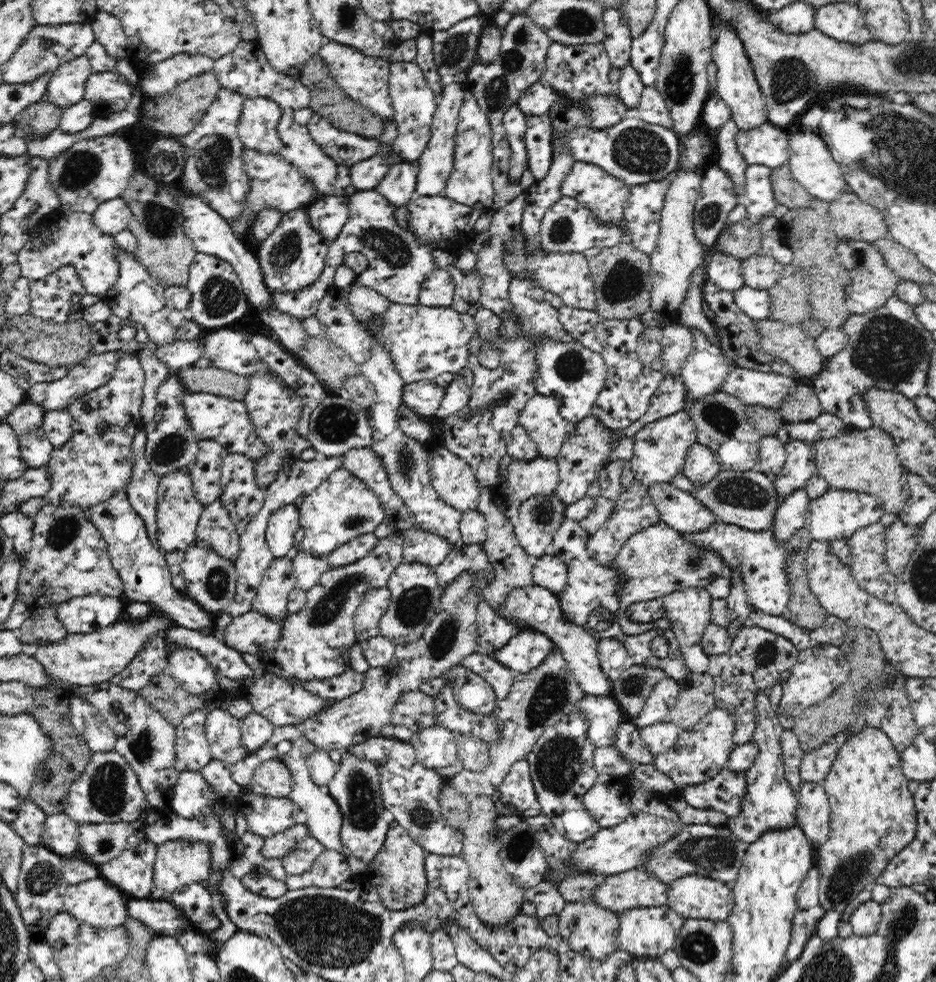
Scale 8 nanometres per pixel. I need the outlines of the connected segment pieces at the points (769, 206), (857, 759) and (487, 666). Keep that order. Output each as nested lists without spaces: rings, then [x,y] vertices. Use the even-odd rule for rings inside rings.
[[[750,164],[745,170],[745,186],[740,194],[740,204],[746,217],[759,220],[770,216],[777,205],[771,185],[771,168],[762,164]]]
[[[863,728],[851,736],[838,751],[830,773],[821,782],[829,799],[831,809],[830,832],[824,845],[815,846],[814,866],[820,873],[818,886],[817,914],[834,910],[842,914],[846,905],[862,892],[863,888],[879,881],[886,865],[901,852],[914,838],[916,832],[914,798],[908,790],[908,778],[903,774],[900,753],[894,749],[882,729]]]
[[[490,653],[468,655],[462,660],[461,665],[484,678],[494,689],[497,699],[502,700],[508,696],[513,682],[510,669],[492,659]]]

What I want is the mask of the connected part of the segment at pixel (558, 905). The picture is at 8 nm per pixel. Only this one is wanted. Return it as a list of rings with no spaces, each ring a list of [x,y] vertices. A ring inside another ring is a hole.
[[[544,880],[532,888],[525,889],[524,894],[526,901],[530,900],[532,904],[535,904],[538,911],[536,917],[540,920],[546,918],[546,916],[559,916],[567,903],[558,892],[558,889],[554,887],[554,884],[548,880]]]

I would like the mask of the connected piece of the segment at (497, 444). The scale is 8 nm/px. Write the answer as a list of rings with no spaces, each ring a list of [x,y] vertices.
[[[481,308],[473,315],[473,320],[477,326],[478,334],[482,341],[490,339],[500,351],[500,365],[498,368],[488,369],[480,366],[477,356],[469,356],[467,368],[472,372],[474,383],[472,383],[472,393],[468,404],[460,412],[443,419],[442,426],[446,431],[444,447],[450,452],[463,458],[474,471],[476,479],[482,487],[491,487],[498,478],[499,464],[501,458],[507,454],[507,441],[513,428],[518,426],[518,419],[525,404],[536,396],[536,389],[532,382],[537,378],[537,369],[535,364],[535,354],[532,353],[532,347],[535,346],[529,340],[501,340],[498,330],[503,320],[498,316]]]

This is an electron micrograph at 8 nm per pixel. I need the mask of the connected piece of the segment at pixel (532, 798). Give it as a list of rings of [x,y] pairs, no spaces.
[[[520,759],[510,766],[494,798],[498,804],[496,811],[500,817],[517,816],[521,818],[525,810],[539,808],[526,759]]]

